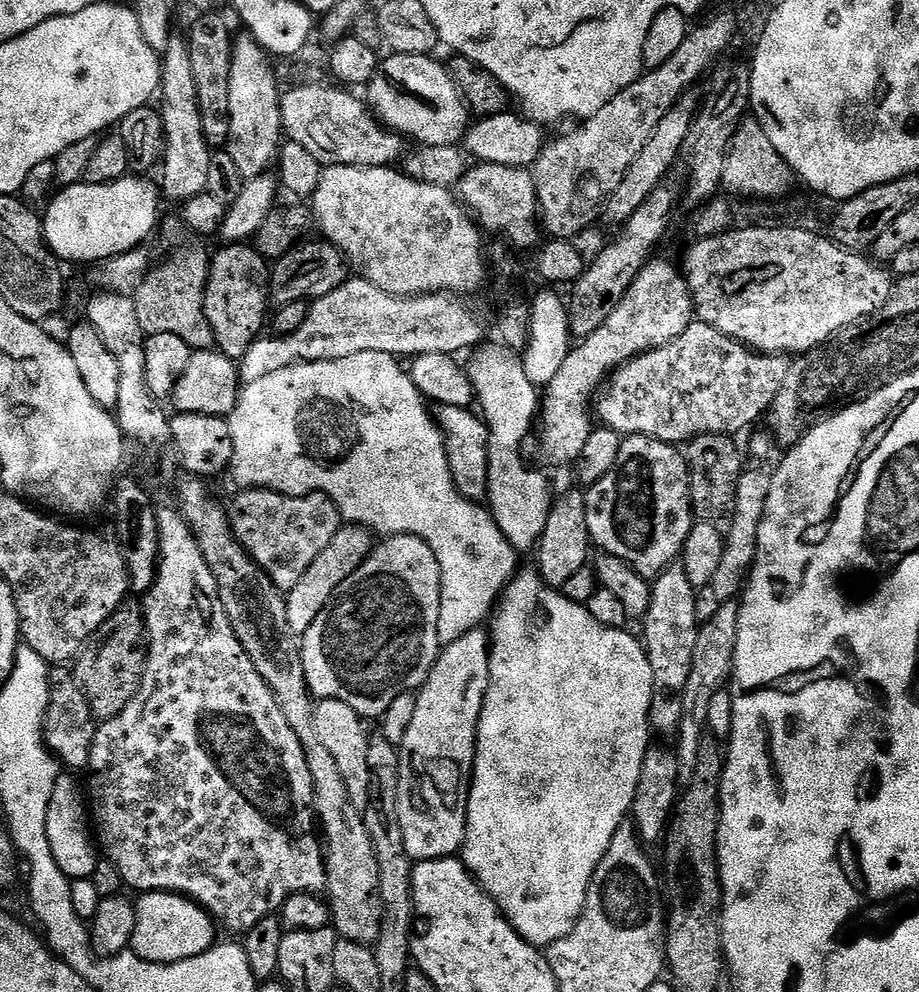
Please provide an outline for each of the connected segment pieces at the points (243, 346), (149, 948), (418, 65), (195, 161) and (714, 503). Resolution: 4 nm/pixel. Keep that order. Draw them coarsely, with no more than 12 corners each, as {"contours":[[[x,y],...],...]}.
{"contours":[[[240,242],[210,260],[204,309],[239,361],[265,331],[270,272]],[[175,892],[135,901],[130,945],[151,964],[209,952],[217,925]],[[388,54],[366,103],[390,132],[459,145],[470,113],[431,55]],[[187,41],[161,55],[165,140],[158,187],[183,204],[207,191],[202,130]],[[733,437],[687,441],[688,491],[703,521],[732,515],[746,468]]]}

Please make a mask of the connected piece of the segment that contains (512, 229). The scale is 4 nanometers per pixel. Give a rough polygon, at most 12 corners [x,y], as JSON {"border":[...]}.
{"border":[[477,163],[458,199],[485,233],[537,247],[528,168]]}

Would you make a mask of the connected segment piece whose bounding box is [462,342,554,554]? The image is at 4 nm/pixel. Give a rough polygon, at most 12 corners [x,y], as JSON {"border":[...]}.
{"border":[[517,349],[463,361],[488,427],[486,504],[517,553],[546,530],[554,491],[520,457],[542,396]]}

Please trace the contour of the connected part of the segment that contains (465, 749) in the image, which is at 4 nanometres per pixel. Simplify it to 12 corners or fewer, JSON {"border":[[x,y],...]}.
{"border":[[441,647],[398,745],[413,862],[463,849],[491,657]]}

